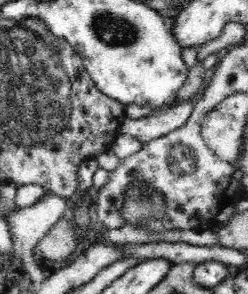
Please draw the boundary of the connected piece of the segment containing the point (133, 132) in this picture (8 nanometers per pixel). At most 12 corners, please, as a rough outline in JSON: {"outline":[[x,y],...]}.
{"outline":[[193,101],[125,118],[118,133],[142,145],[165,137],[187,121]]}

